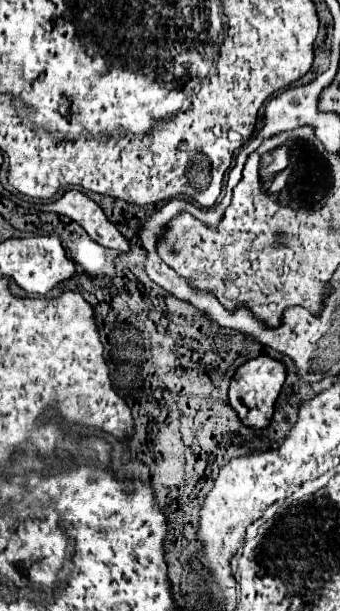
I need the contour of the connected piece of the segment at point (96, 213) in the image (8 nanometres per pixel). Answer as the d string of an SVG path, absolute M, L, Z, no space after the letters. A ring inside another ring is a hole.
M68 190L60 200L50 202L50 206L52 206L48 208L50 212L68 216L74 222L78 222L94 242L120 252L130 250L130 240L116 228L114 222L110 222L104 210L84 192Z

